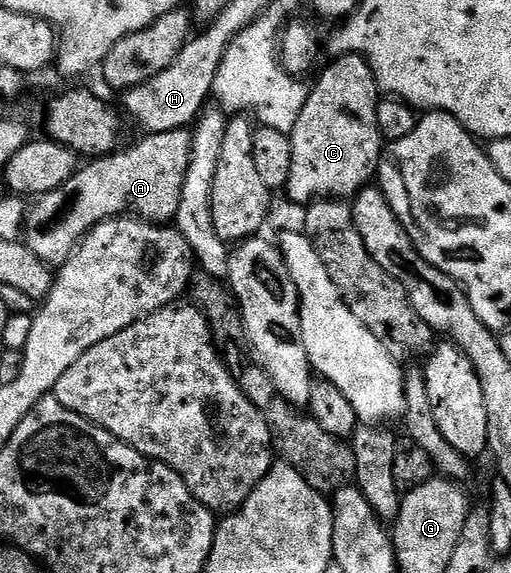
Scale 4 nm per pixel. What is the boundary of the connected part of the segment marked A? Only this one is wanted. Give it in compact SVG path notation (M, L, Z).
M191 129L149 133L140 138L136 145L131 145L128 149L120 148L114 153L88 160L87 166L84 169L83 166L76 168L75 174L64 185L57 187L57 191L49 191L34 198L33 204L28 208L21 237L27 249L37 255L37 259L52 267L64 265L89 230L96 229L102 221L116 217L130 215L152 223L174 222L177 203L181 201L181 183L185 183L185 171L189 171Z

